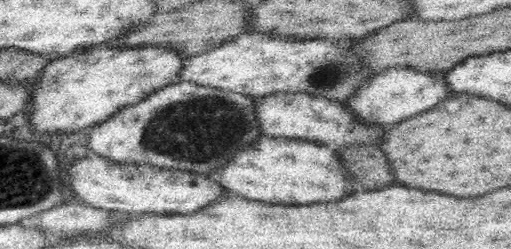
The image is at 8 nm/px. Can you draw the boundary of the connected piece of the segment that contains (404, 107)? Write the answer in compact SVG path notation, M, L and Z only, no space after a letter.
M400 66L385 69L379 72L374 79L367 84L367 87L359 90L359 96L351 98L347 107L354 109L359 116L371 123L392 125L397 120L417 116L433 106L451 98L456 93L451 88L450 80L447 79L447 72L439 70L427 70L413 68L411 66Z

